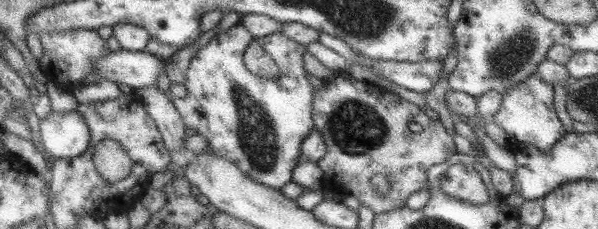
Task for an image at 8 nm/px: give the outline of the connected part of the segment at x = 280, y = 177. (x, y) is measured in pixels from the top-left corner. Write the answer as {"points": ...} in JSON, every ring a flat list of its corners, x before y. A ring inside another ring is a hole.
{"points":[[240,23,215,35,206,46,199,49,190,61,185,74,186,96,174,98,182,122,186,128,195,130,197,135,207,138,206,152,237,166,255,182,280,189,293,178,293,169,301,161,302,143,314,130,312,116,314,88,307,79,303,68,306,45,291,40,282,31,261,39,281,70,277,80,268,80,249,72,243,60,243,52,253,42,253,35]]}

